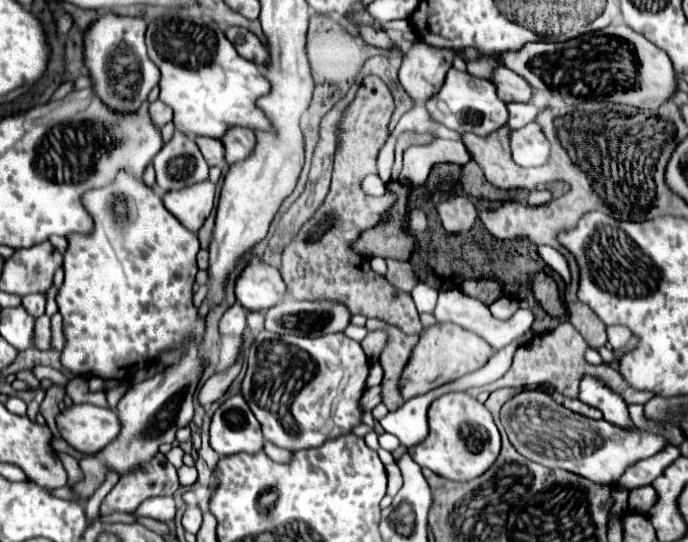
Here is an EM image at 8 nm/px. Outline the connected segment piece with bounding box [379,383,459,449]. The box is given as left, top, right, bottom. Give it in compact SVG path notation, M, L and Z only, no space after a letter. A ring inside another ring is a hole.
M449 383L449 385L443 385L439 389L433 389L425 395L419 395L419 397L413 397L409 401L405 401L397 411L393 413L387 413L379 423L381 427L395 435L403 447L413 447L417 443L421 443L427 433L429 433L429 427L427 427L427 409L429 405L443 393L447 391L455 391L459 387L459 383Z

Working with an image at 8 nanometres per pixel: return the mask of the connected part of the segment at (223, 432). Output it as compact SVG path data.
M241 395L227 399L211 421L211 447L221 455L263 451L259 421Z

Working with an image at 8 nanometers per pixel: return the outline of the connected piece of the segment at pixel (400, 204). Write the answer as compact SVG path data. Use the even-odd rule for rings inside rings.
M397 181L387 183L387 191L397 195L391 213L383 217L377 227L371 227L361 233L361 237L351 245L357 253L365 257L383 257L383 259L401 259L407 261L413 251L413 237L405 231L405 215L407 215L407 195L409 187Z

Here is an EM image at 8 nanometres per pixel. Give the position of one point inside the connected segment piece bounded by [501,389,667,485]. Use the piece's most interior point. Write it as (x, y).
(540, 429)

